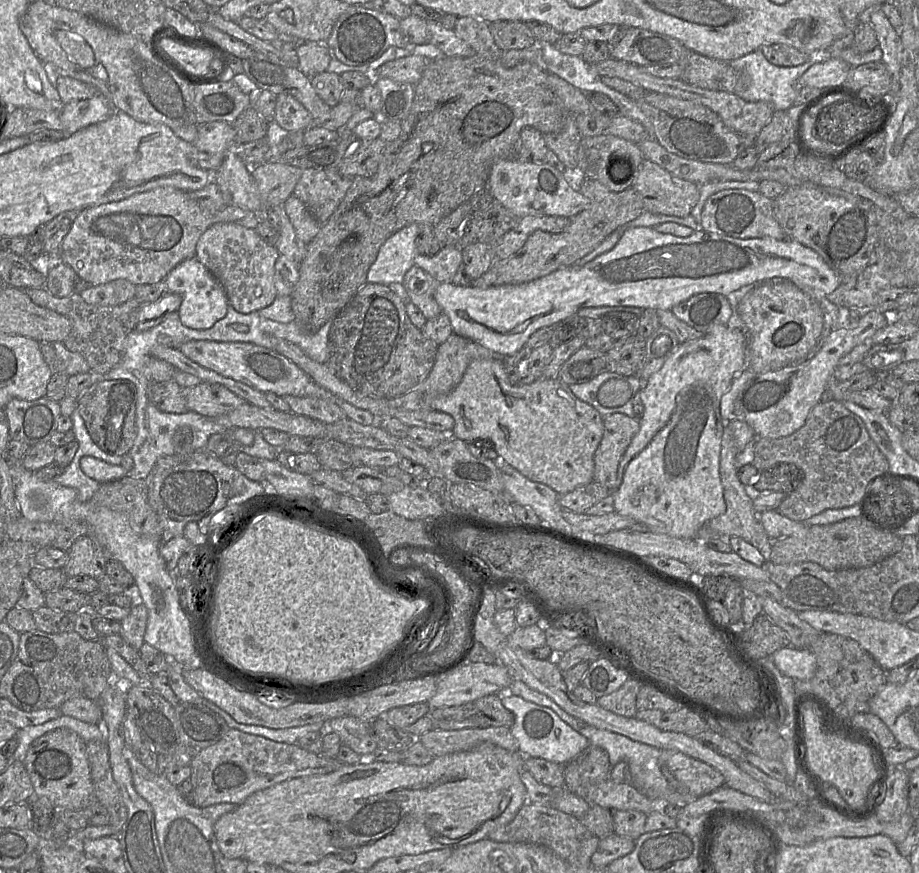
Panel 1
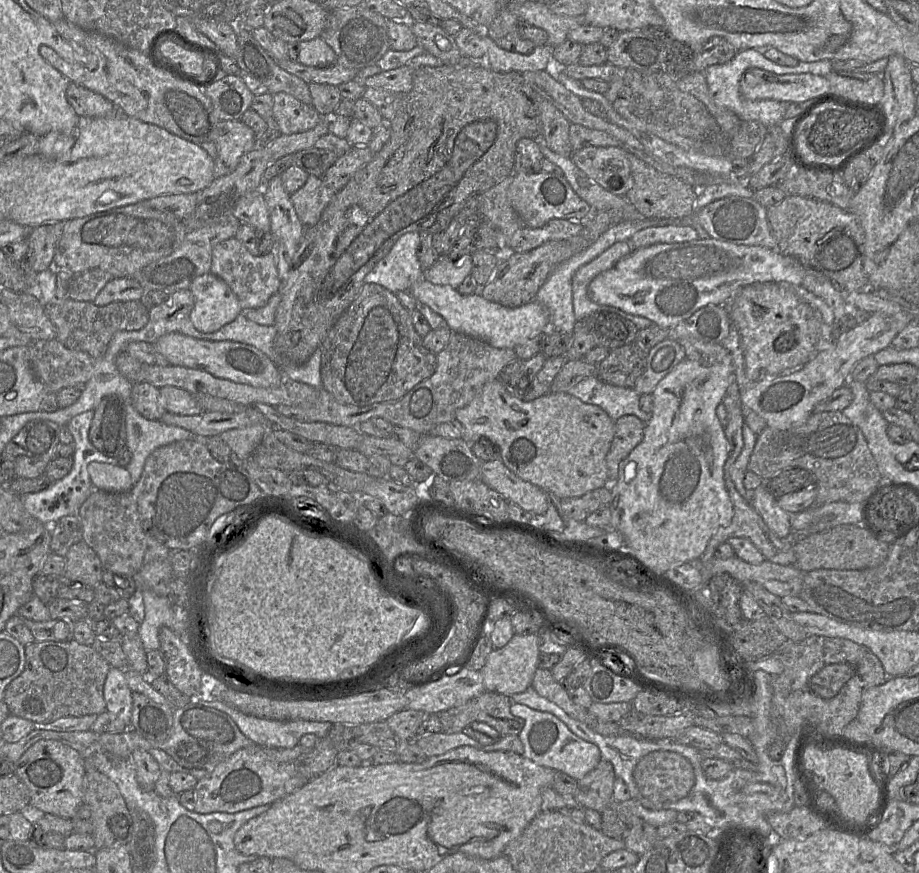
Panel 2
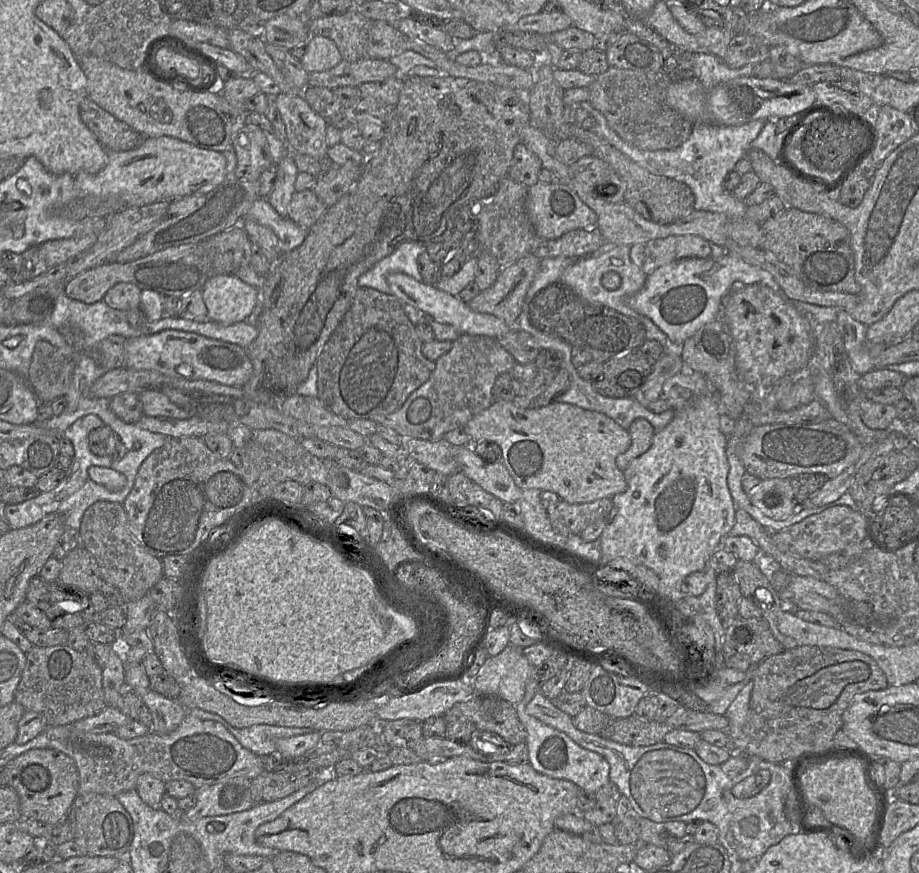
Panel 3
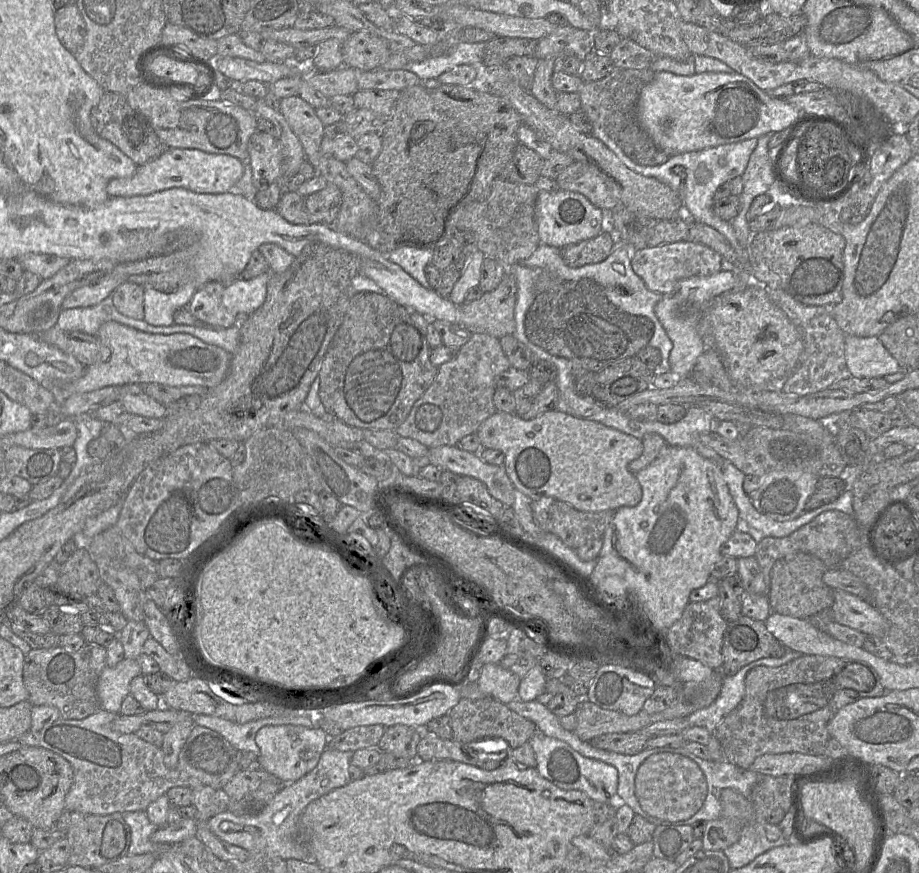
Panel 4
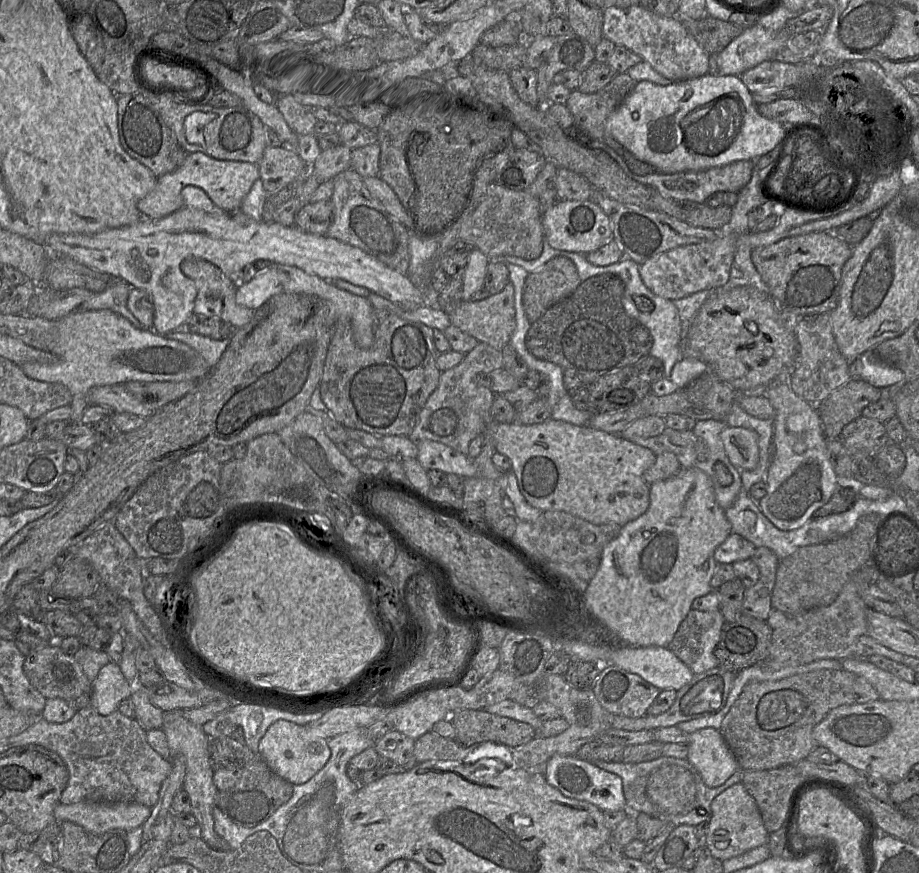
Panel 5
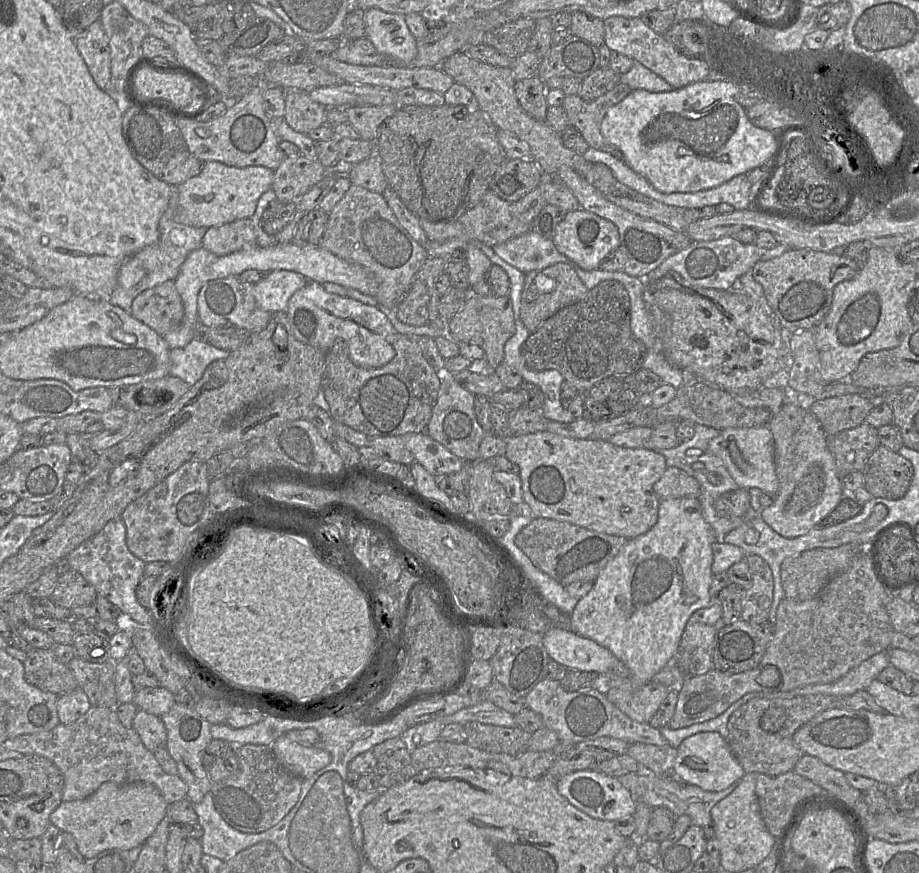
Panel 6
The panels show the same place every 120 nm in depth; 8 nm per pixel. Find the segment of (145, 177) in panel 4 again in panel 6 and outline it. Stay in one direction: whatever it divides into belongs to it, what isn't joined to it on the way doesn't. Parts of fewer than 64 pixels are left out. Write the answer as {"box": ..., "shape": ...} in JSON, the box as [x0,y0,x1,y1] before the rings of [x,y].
{"box":[174,161,273,228],"shape":[[[217,161],[202,163],[199,175],[176,187],[178,210],[174,222],[197,228],[210,228],[241,219],[250,219],[259,198],[272,189],[273,171],[262,166],[236,168]]]}

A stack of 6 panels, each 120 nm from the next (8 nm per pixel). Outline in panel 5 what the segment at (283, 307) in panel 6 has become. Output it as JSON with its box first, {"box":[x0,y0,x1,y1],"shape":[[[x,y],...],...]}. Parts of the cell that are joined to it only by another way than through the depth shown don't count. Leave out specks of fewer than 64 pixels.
{"box":[235,265,284,310],"shape":[[[276,265],[257,273],[250,282],[237,285],[235,301],[238,305],[256,310],[271,297],[284,292],[283,285],[278,278]]]}

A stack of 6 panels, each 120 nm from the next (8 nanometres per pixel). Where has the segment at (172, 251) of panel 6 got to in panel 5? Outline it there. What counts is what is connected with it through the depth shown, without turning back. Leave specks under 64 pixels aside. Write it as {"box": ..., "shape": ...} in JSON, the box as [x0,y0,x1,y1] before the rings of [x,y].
{"box":[78,282,154,331],"shape":[[[119,282],[101,292],[94,293],[94,295],[80,305],[78,309],[83,311],[109,309],[122,315],[136,328],[154,331],[153,328],[149,329],[139,322],[128,309],[127,299],[132,288],[135,287],[127,282]]]}

